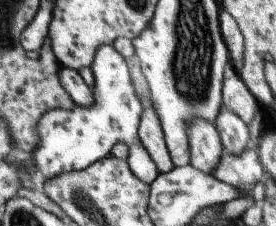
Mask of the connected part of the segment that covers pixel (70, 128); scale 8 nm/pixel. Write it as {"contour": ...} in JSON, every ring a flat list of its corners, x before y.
{"contour":[[107,44,99,47,90,68,93,78,91,92,95,100,93,106,87,108,75,102,73,110,57,108,43,116,39,122,41,144,30,155,40,170,36,179,38,184,42,185,44,180,55,180,55,176,63,176,66,172,89,168,99,160,111,156,111,150,117,142,124,142,127,145,132,170,139,180,151,184,159,178,161,170,139,136,143,104,137,96,129,67,127,58,118,51,118,48]]}

